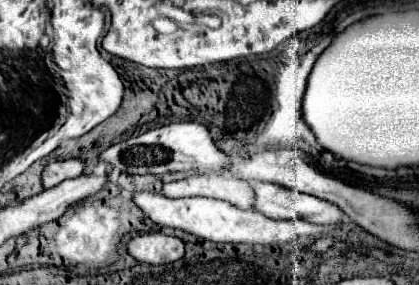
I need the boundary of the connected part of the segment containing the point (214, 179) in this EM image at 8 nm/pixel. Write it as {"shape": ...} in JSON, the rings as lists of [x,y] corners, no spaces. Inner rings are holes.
{"shape":[[[200,175],[190,179],[180,179],[162,185],[162,195],[166,197],[212,197],[232,203],[238,209],[250,209],[254,203],[254,193],[250,185],[236,177],[224,175]]]}

